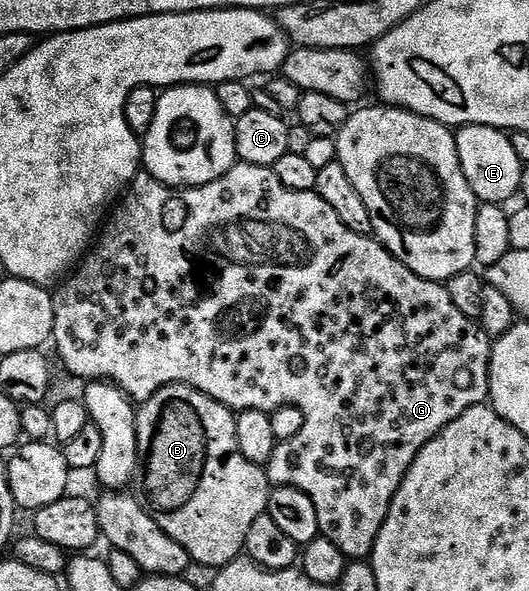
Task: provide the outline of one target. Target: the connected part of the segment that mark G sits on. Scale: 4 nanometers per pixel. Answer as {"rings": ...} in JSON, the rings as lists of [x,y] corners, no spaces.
{"rings":[[[237,162],[218,181],[187,189],[167,187],[147,173],[134,176],[131,187],[107,216],[90,250],[56,289],[52,295],[54,329],[51,342],[56,343],[57,357],[76,379],[113,383],[137,404],[144,403],[172,383],[181,383],[206,393],[206,397],[226,405],[233,413],[250,409],[271,413],[279,407],[302,409],[302,433],[289,443],[276,444],[266,465],[268,481],[272,487],[302,489],[302,493],[314,501],[314,509],[318,509],[321,536],[334,541],[334,545],[338,545],[338,549],[352,561],[364,561],[371,556],[392,499],[414,457],[418,457],[420,450],[443,427],[466,413],[466,409],[481,406],[488,399],[488,358],[492,356],[492,343],[479,322],[468,319],[454,306],[454,301],[450,301],[447,286],[418,277],[372,235],[359,235],[354,229],[346,229],[338,213],[334,213],[332,206],[326,205],[315,191],[298,193],[286,189],[271,167]]]}

